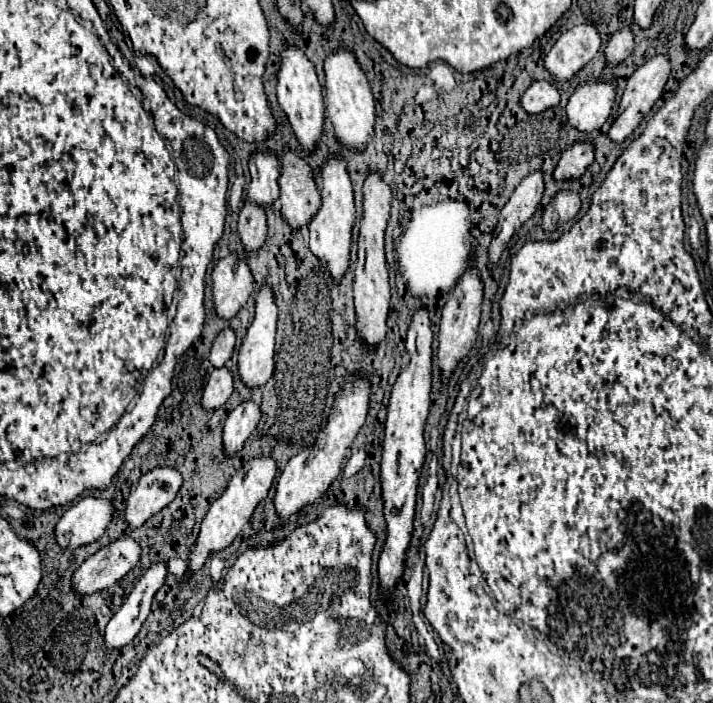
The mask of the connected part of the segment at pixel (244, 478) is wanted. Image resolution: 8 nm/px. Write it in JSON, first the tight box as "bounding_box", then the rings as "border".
{"bounding_box":[187,454,277,574],"border":[[[261,454],[261,456],[249,458],[233,474],[233,478],[227,484],[227,490],[223,492],[221,498],[217,498],[209,506],[209,512],[201,522],[201,532],[199,532],[199,538],[197,538],[197,546],[189,554],[189,572],[187,574],[193,574],[195,570],[199,570],[205,564],[209,552],[219,552],[219,550],[223,550],[225,546],[229,546],[235,540],[235,536],[241,532],[241,528],[251,518],[255,506],[267,496],[267,492],[269,492],[269,488],[273,484],[275,472],[277,472],[277,460],[273,456],[269,456],[269,454],[267,456]]]}

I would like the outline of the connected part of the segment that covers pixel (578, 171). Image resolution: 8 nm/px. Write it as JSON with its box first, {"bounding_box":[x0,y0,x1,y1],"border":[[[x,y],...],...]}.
{"bounding_box":[553,142,595,180],"border":[[[575,142],[569,150],[563,152],[553,176],[555,180],[569,180],[569,178],[579,178],[589,164],[593,162],[595,154],[595,144],[593,142]]]}

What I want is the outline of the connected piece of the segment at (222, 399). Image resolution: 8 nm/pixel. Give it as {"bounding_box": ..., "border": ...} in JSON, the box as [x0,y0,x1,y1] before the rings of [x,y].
{"bounding_box":[203,366,233,410],"border":[[[227,366],[223,368],[213,368],[209,382],[203,392],[203,408],[205,410],[215,410],[223,406],[229,396],[233,394],[233,374]]]}

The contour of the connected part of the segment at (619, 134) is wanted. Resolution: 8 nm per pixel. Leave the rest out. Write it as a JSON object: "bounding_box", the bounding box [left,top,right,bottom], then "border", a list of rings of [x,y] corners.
{"bounding_box":[609,54,671,142],"border":[[[657,54],[653,58],[649,58],[645,64],[641,64],[633,76],[627,80],[627,86],[625,86],[625,92],[621,96],[621,102],[619,102],[619,114],[609,130],[609,138],[613,142],[623,142],[637,126],[639,122],[651,112],[653,104],[659,100],[659,96],[663,94],[663,88],[665,88],[665,82],[667,78],[671,76],[671,64],[669,64],[669,56],[667,54]]]}

